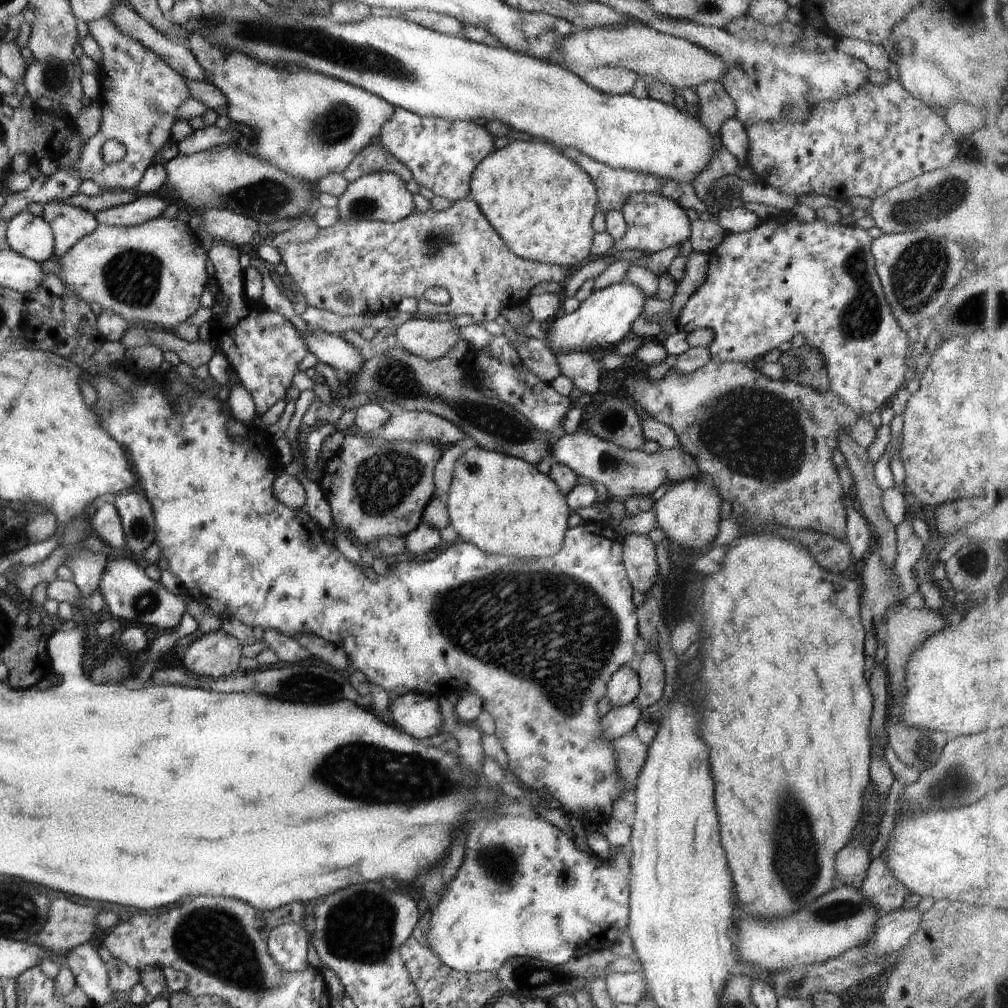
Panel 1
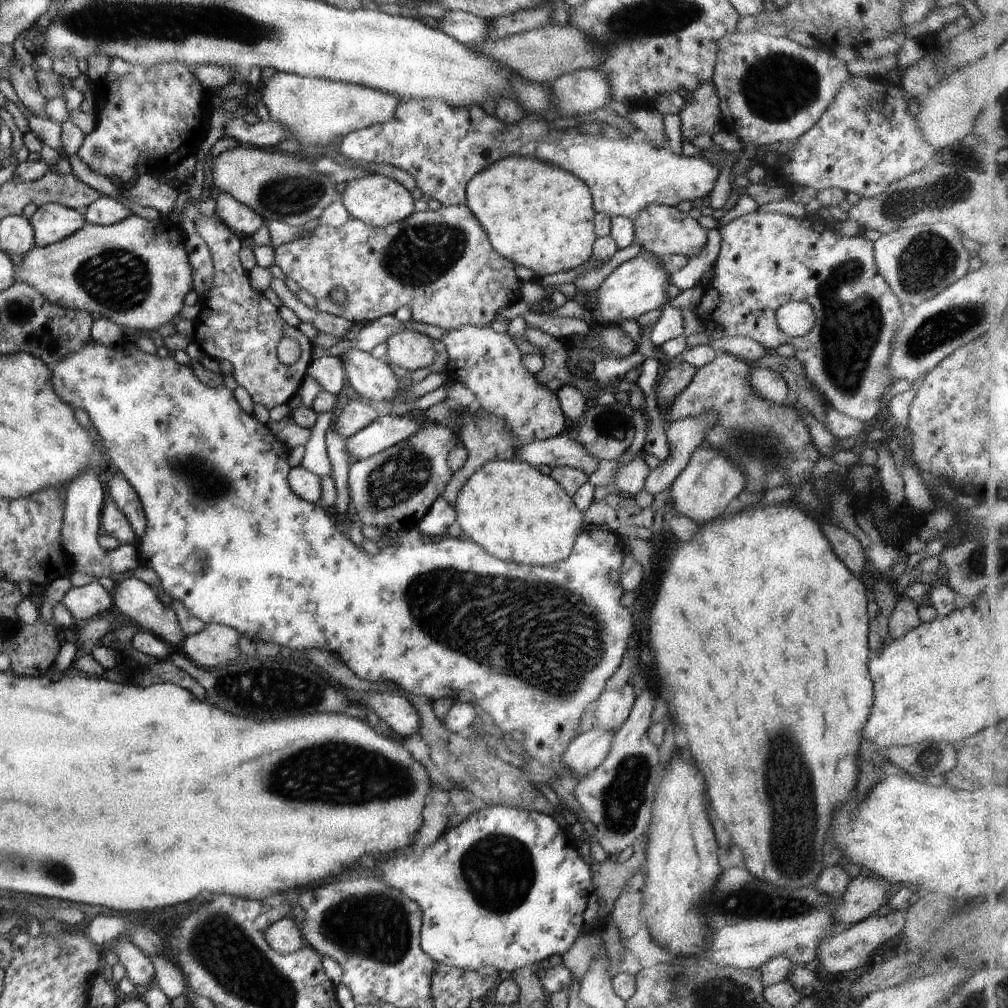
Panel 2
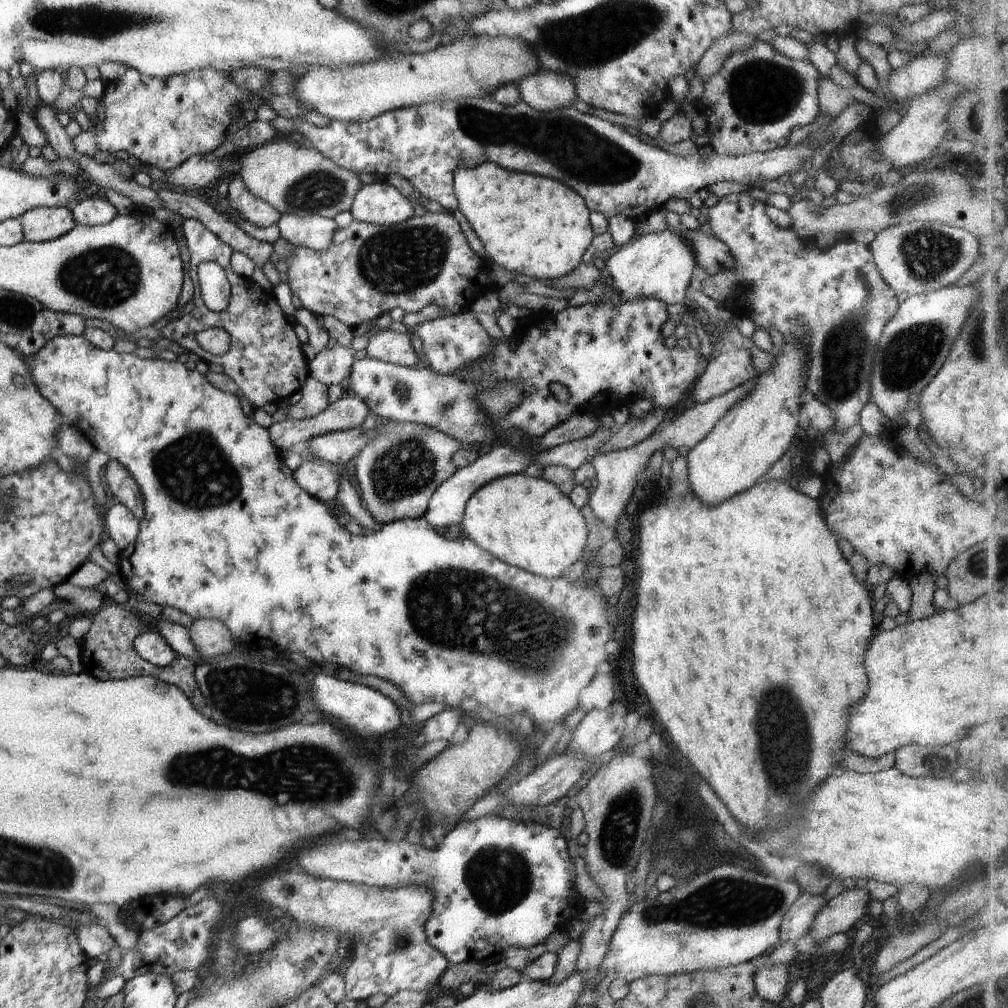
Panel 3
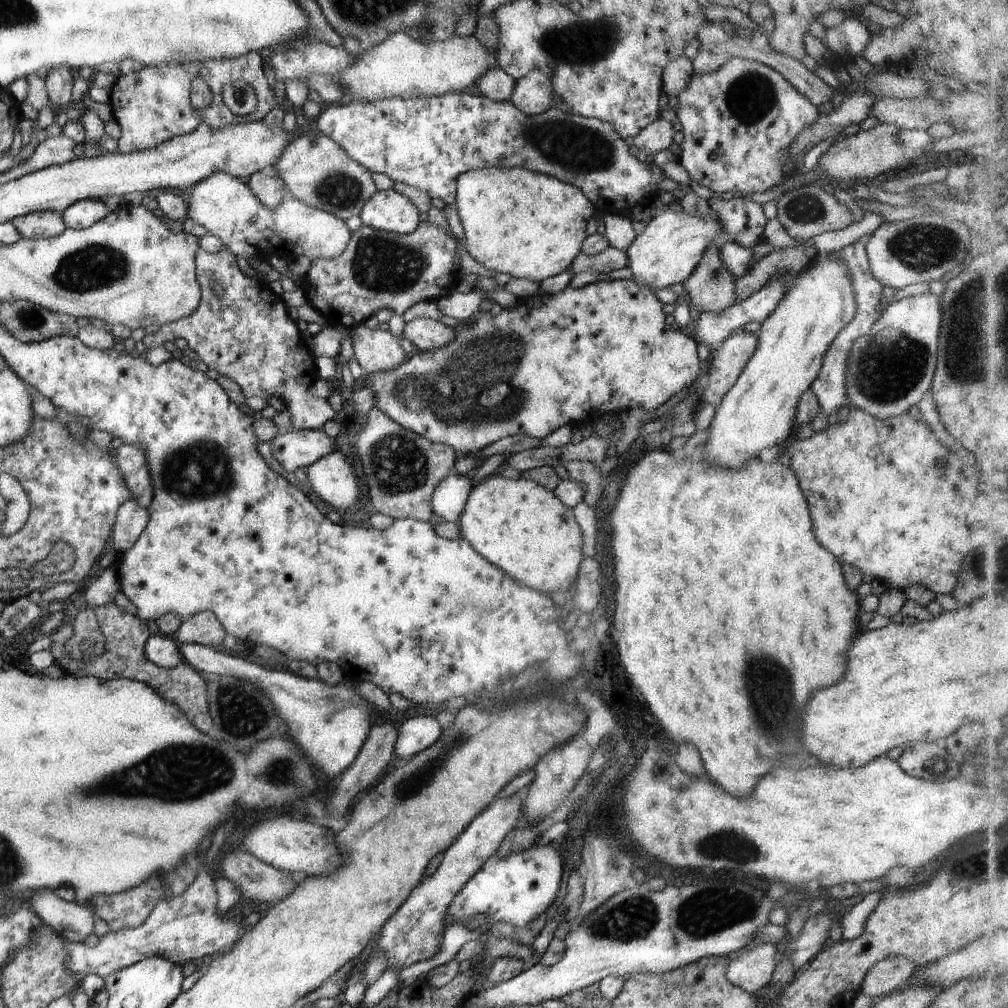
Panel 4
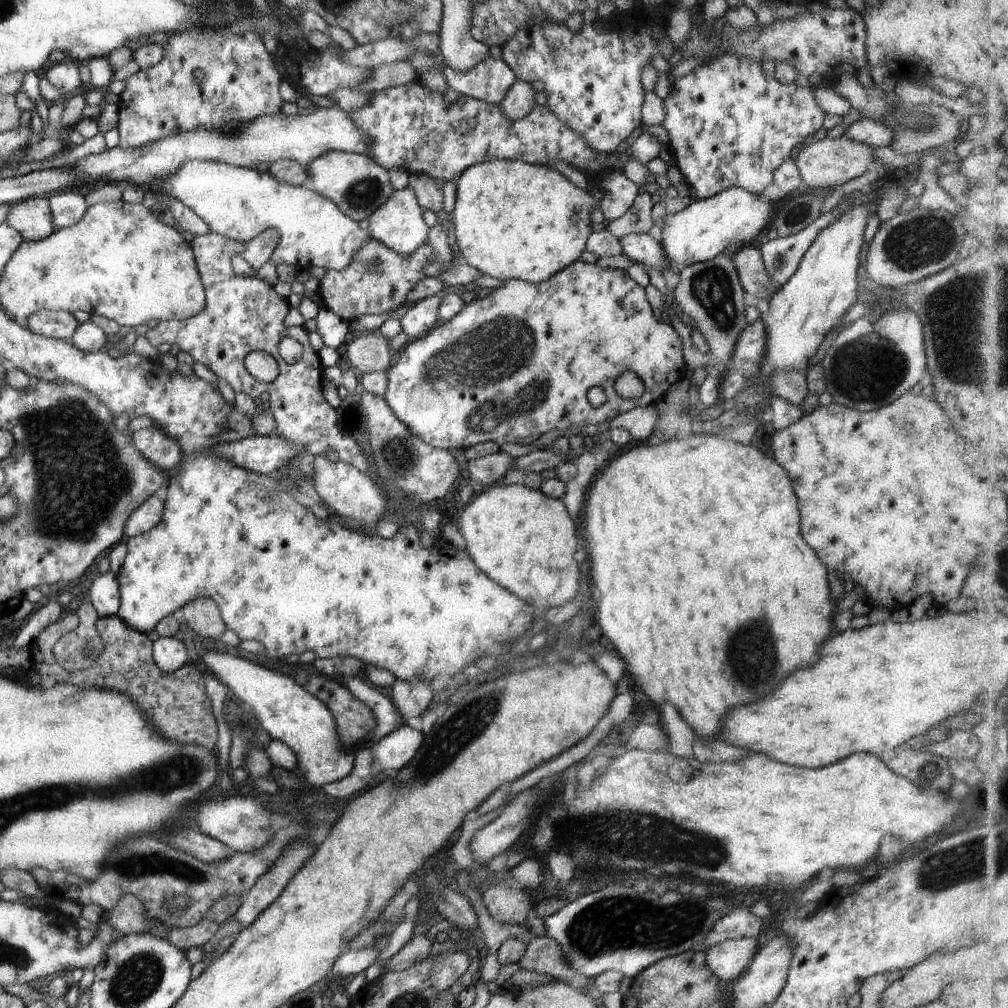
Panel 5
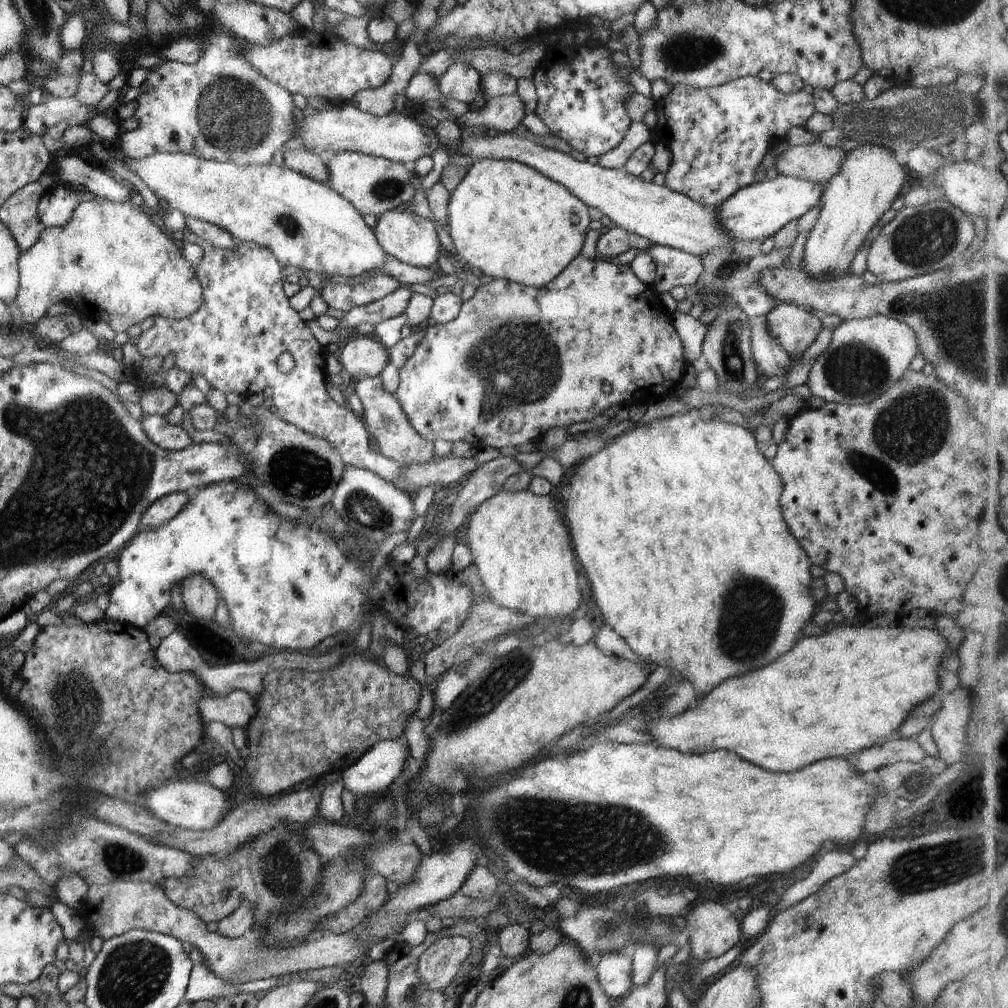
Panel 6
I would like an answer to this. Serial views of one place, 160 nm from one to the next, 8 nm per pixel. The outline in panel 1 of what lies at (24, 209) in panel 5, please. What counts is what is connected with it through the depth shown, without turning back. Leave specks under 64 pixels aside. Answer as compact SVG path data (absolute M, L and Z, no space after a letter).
M48 201L43 205L42 218L51 226L54 238L54 258L63 257L79 240L94 232L99 222L87 210L62 201Z

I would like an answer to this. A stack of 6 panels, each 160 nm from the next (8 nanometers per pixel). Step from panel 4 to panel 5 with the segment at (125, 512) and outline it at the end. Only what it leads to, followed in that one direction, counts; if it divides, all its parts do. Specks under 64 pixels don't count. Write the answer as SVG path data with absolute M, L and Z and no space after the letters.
M149 496L135 511L132 511L123 528L127 539L137 537L146 531L152 530L163 519L164 503L155 497Z

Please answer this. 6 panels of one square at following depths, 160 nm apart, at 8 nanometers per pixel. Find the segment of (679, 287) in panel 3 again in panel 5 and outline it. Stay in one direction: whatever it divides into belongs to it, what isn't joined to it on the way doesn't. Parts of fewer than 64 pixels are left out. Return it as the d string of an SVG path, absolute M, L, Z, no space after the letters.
M738 187L707 199L694 200L683 210L665 216L659 245L667 262L671 262L672 270L679 273L684 267L694 263L712 260L734 240L750 244L768 224L777 203L778 201L763 202L756 195Z

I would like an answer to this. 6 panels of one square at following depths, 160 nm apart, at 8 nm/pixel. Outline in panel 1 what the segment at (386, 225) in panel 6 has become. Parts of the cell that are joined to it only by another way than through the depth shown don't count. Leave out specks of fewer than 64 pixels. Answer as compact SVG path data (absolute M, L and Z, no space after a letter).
M371 172L352 181L346 191L339 196L337 209L339 222L380 221L395 223L404 220L414 212L413 194L406 189L406 183L394 173Z

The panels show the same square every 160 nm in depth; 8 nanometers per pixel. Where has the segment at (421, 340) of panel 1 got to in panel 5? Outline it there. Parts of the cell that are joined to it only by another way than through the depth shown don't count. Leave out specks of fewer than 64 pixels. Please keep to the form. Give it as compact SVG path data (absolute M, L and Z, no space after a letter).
M365 332L349 339L343 347L347 361L358 375L384 372L393 365L390 343L382 335Z

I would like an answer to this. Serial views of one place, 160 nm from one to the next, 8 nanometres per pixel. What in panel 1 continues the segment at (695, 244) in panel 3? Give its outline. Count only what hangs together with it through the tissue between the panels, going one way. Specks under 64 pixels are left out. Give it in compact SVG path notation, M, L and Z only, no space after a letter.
M652 193L632 194L624 201L620 212L624 215L628 230L602 258L616 255L617 252L624 249L640 250L640 252L653 255L674 245L682 246L686 239L690 239L691 222L686 216L685 210L672 199L662 195Z

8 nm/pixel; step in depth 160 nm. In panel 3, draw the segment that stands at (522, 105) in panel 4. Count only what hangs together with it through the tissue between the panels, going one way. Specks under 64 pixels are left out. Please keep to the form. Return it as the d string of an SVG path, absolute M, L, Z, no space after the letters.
M540 70L517 84L521 99L537 111L568 108L578 99L577 86L565 72Z

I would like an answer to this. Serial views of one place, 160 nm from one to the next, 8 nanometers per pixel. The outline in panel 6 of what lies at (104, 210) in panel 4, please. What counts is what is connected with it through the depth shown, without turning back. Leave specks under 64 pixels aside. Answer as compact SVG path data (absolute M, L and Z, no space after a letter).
M56 185L45 190L37 206L39 219L45 228L64 226L81 202L94 198L91 192Z

